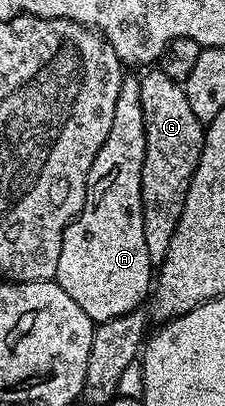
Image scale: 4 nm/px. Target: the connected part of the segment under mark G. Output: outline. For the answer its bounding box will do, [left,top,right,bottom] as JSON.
[140,68,205,264]

